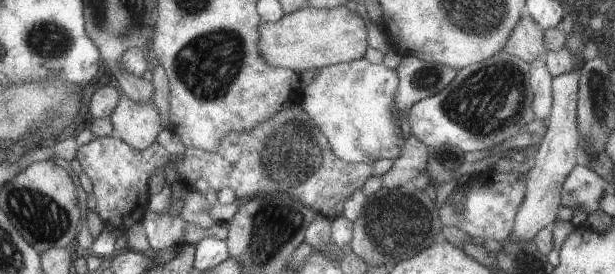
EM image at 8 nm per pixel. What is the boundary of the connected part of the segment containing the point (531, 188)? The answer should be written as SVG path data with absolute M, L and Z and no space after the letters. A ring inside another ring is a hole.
M577 67L568 73L553 77L553 108L546 120L546 133L543 138L537 140L539 149L535 152L535 164L532 168L526 168L527 194L517 214L511 239L532 239L542 229L551 228L559 219L564 183L580 162L581 130L578 126L578 86L581 76L582 68Z

